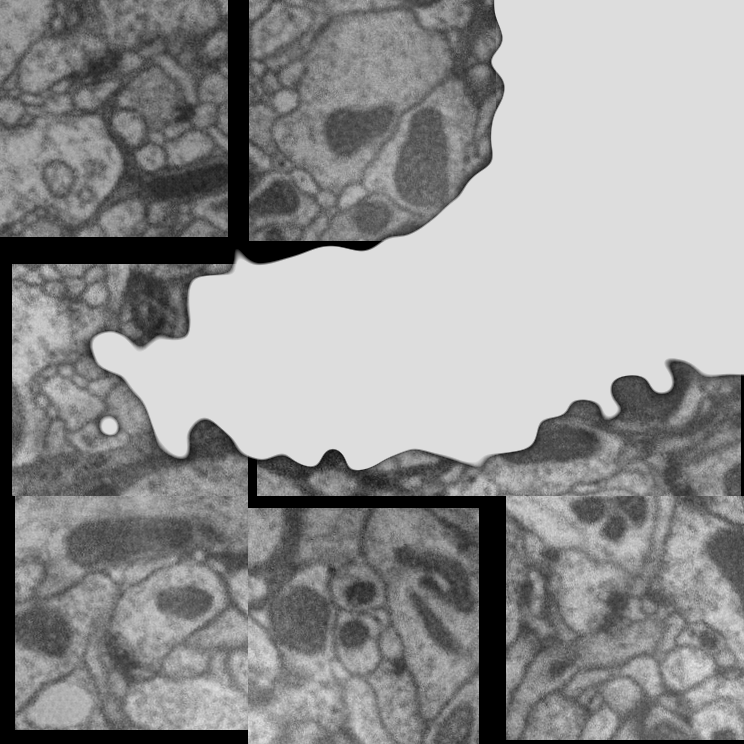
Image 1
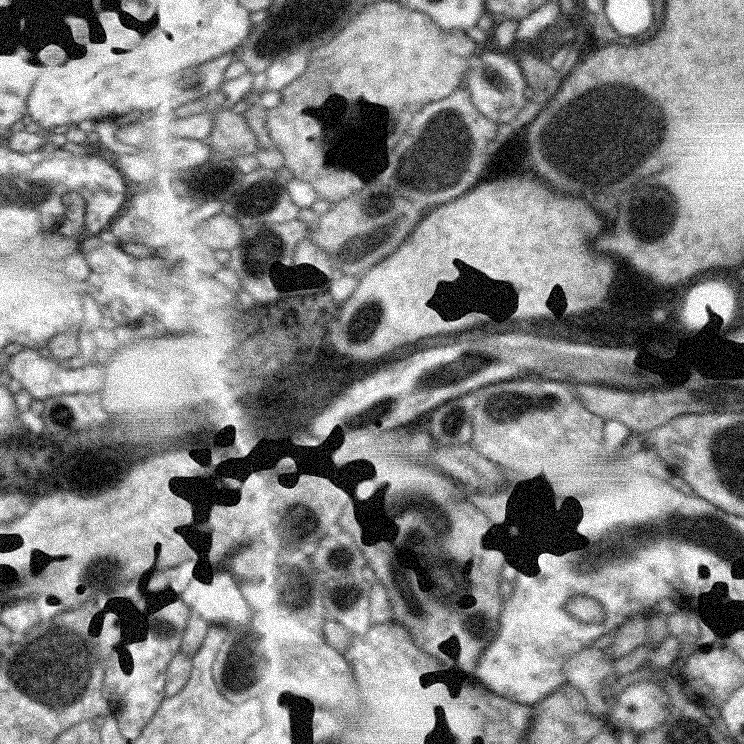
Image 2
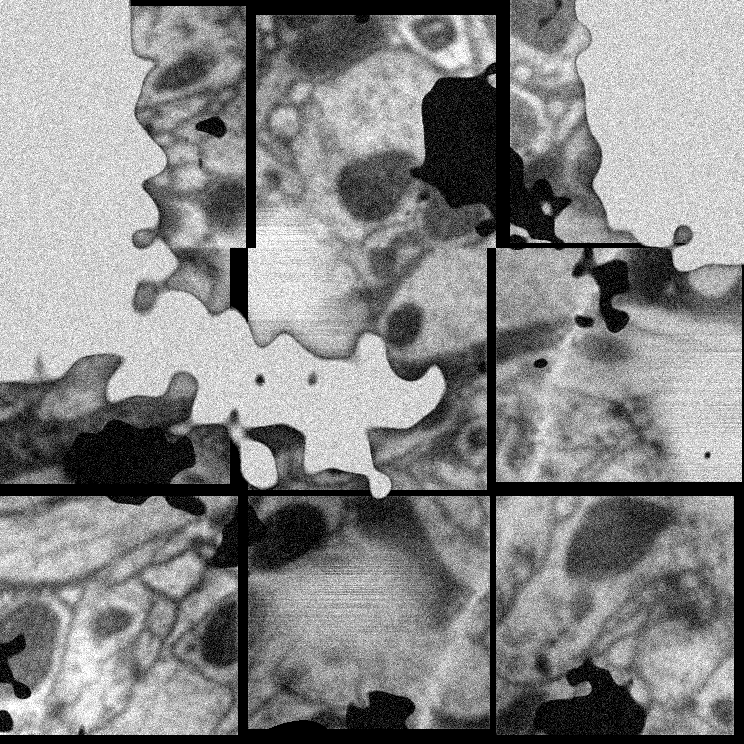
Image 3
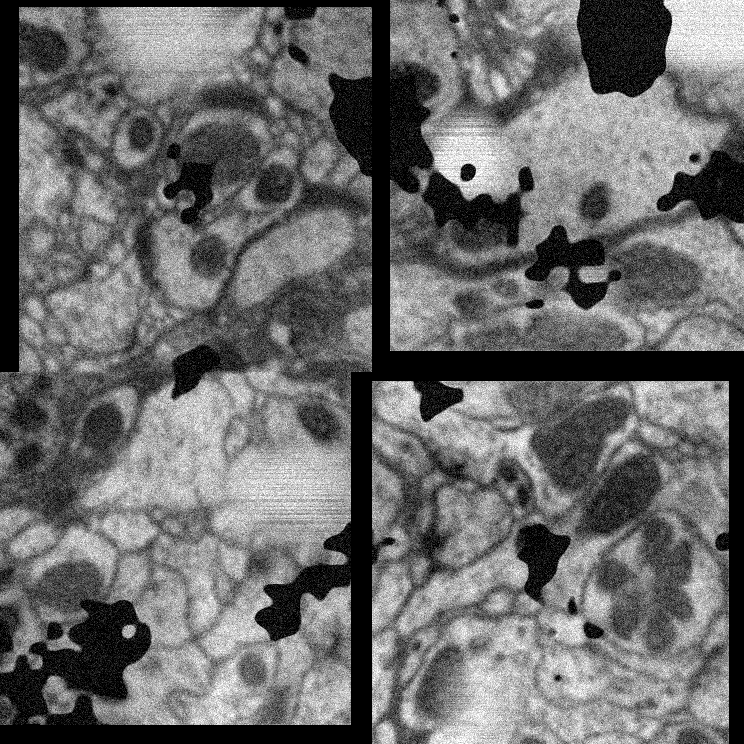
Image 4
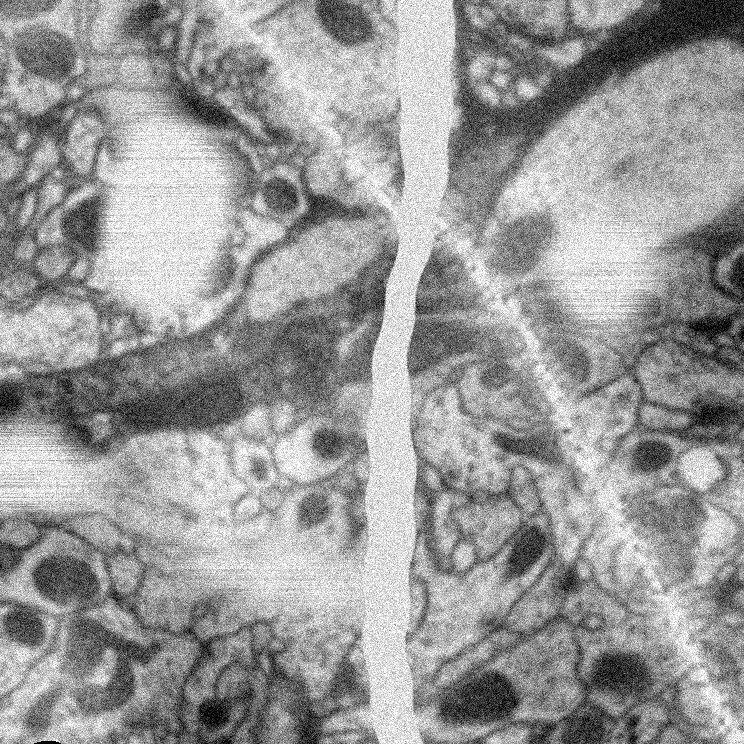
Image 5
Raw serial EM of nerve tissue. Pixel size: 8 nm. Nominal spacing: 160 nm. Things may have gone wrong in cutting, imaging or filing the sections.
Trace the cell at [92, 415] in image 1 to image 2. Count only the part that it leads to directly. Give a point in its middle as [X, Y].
[41, 378]

